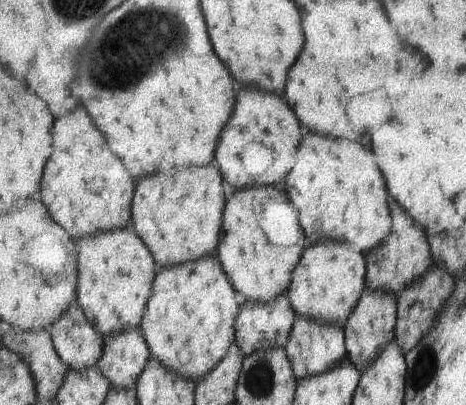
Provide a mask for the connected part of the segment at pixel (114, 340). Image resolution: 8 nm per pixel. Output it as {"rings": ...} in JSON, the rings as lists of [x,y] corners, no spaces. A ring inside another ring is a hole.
{"rings":[[[141,329],[108,335],[104,353],[98,361],[101,373],[110,379],[113,389],[136,388],[152,353]]]}

